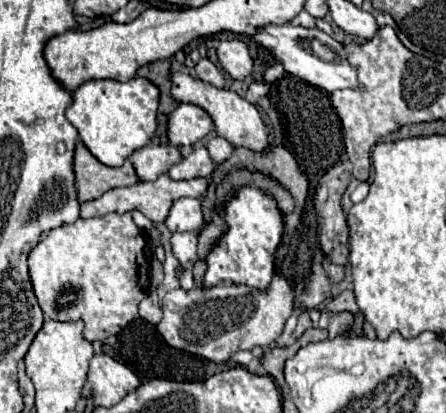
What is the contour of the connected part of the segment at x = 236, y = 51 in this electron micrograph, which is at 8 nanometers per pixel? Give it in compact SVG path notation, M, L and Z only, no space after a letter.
M222 40L218 46L218 62L234 80L244 80L252 74L252 58L242 40Z

